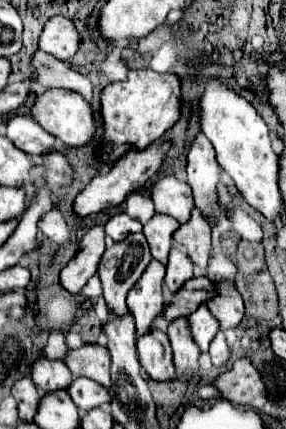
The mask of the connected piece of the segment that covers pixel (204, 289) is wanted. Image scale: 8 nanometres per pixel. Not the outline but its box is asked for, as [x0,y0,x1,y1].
[162,278,216,320]

